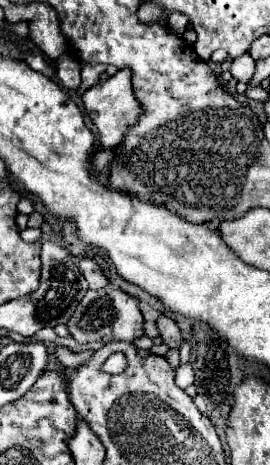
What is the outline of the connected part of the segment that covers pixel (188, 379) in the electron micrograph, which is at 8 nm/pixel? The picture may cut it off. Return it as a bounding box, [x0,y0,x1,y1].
[176,364,194,388]

